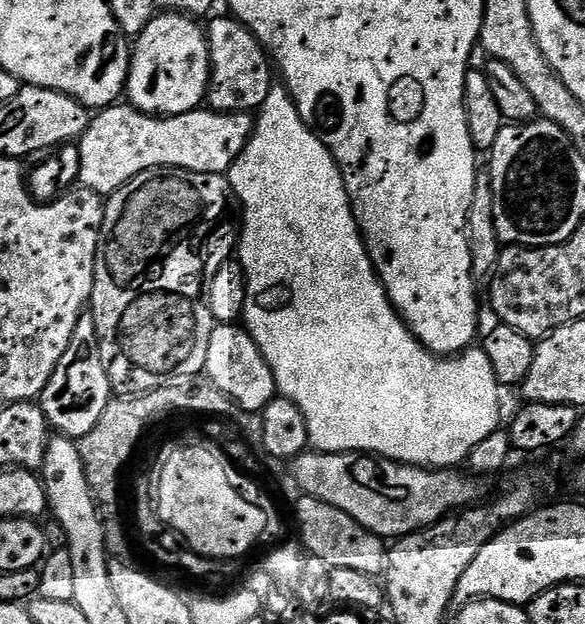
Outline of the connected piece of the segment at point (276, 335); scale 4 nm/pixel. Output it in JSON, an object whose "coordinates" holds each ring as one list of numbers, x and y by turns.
{"coordinates":[[272,86,269,97,265,97,262,108,255,119,255,133,251,136,251,140,245,145,243,152,236,157,234,165,231,166,229,178,231,181,231,187,235,190,236,197,239,198,239,205,241,208,241,234,237,244,237,261,240,265,242,265,243,272,247,278,247,304,243,306,241,319,245,324,246,330,250,331,251,336,255,338,255,343,261,349,261,353,265,357,265,361,269,365,269,369,273,372,273,374,275,374,275,381,278,390,282,392,286,398,295,400,296,405,301,409,303,420,307,423,307,438,312,448,318,449,323,453,328,451,346,451,348,453,370,453,372,455,382,455,385,459,396,459,399,463,411,463,415,467,425,467,428,469,455,469,467,460,469,456,471,456,471,451,473,449,477,449,477,445,481,445,481,441,485,441,485,437,489,437,489,433,500,430,499,391,501,392,501,384,499,382,499,378,497,378,497,376,493,373,493,365,489,362,489,357,482,349,468,349,458,355,452,355,450,357,434,355,433,352,428,351,427,348,424,347,418,339,416,339,415,334,413,334,407,327,406,323,404,323,399,312,396,311,395,306,391,303,391,298,387,295,387,290,383,288,383,283,379,280,379,274,375,271,375,266,371,264,371,259,367,256,367,248,363,245,363,235,359,232,359,226,357,225,355,214,351,208,351,202,347,196,343,173,340,171,335,158,331,156,330,149,327,148,321,140,319,140,318,135,316,135,315,132,307,126,307,123,301,117,301,113,296,109,295,103,291,99,291,95,287,91,286,86]]}

